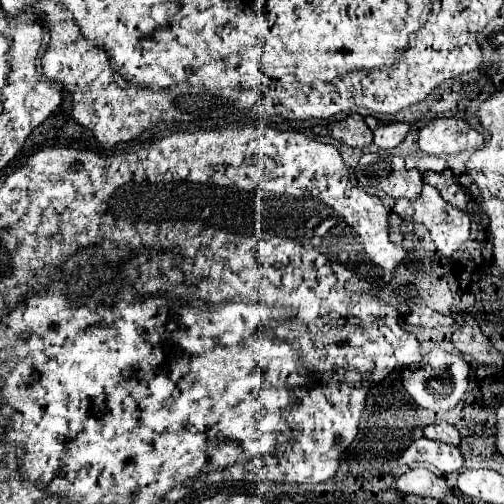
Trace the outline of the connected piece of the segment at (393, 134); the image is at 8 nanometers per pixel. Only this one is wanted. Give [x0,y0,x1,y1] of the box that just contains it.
[371,121,409,149]

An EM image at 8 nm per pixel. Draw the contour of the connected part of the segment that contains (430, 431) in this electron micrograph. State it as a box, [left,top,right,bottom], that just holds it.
[423,421,461,445]

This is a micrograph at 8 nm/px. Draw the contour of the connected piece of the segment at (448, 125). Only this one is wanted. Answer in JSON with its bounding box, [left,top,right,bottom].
[419,119,483,155]

